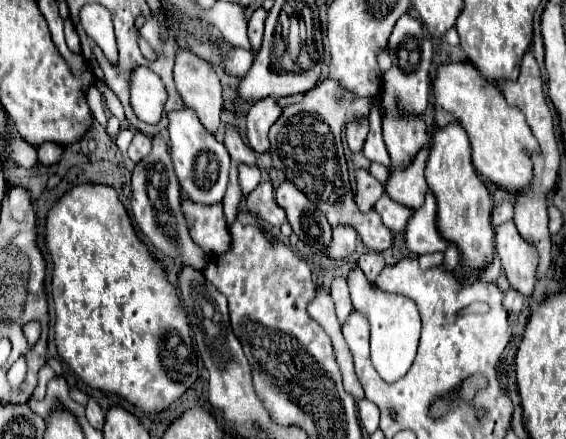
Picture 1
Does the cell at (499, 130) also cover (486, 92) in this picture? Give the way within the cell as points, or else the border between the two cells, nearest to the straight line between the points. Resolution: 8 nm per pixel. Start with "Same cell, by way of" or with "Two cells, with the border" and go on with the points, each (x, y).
Same cell, by way of (487, 114)

